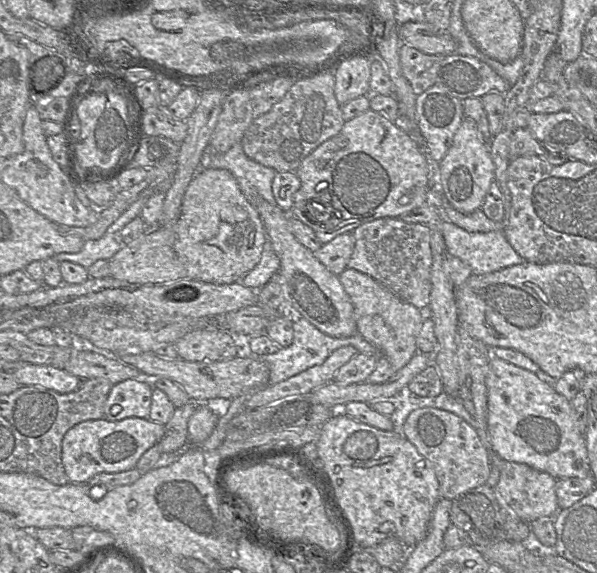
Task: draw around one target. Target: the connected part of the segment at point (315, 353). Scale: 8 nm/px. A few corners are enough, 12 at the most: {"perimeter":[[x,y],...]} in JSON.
{"perimeter":[[295,317],[287,347],[260,357],[274,385],[322,364],[342,346],[379,353],[360,334],[339,338]]}

